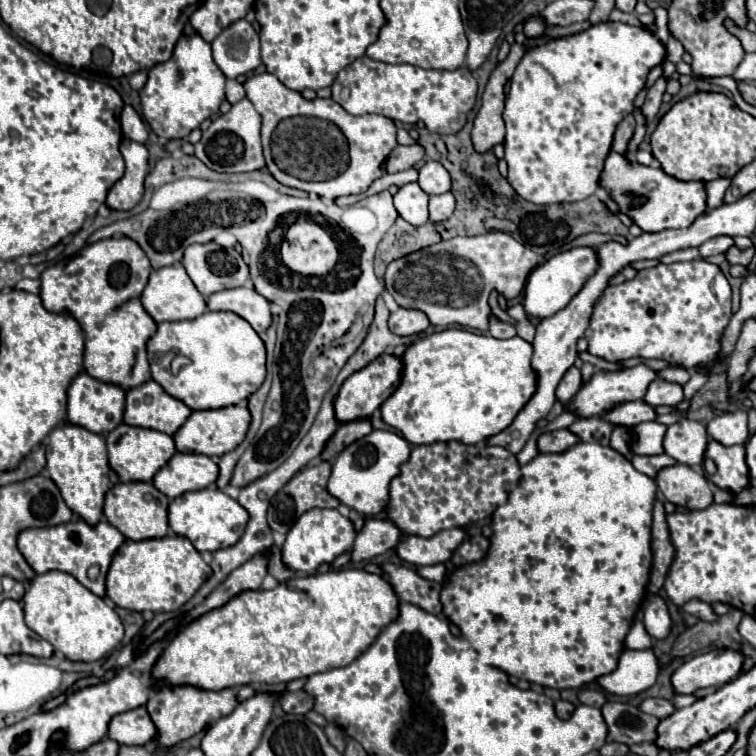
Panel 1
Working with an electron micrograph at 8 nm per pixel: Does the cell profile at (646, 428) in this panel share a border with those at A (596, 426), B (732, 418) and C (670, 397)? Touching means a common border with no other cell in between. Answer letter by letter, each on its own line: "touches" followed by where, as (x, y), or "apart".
A: apart
B: apart
C: apart

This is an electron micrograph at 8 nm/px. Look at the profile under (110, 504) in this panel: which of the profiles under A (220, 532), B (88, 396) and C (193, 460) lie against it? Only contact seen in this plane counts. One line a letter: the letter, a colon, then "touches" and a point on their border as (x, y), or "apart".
A: touches (167, 517)
B: apart
C: touches (160, 491)

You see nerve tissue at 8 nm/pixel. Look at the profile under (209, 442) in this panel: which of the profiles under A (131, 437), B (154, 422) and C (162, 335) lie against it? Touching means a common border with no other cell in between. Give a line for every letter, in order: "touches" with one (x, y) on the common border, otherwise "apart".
A: touches (174, 443)
B: touches (183, 423)
C: touches (218, 407)

